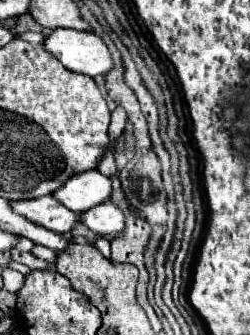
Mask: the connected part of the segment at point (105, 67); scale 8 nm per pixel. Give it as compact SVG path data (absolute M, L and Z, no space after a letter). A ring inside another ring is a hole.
M57 28L47 36L43 46L51 54L55 54L65 68L73 72L87 76L105 76L113 70L113 58L109 54L109 48L93 32Z

